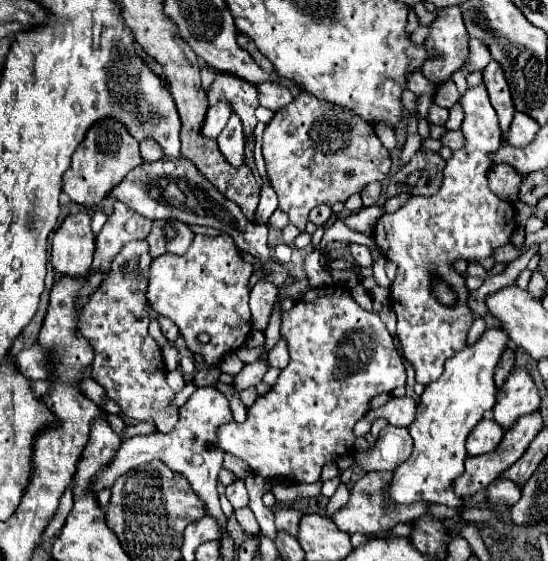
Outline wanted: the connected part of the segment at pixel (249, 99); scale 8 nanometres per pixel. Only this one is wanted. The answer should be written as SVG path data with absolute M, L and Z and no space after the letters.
M219 74L215 82L207 90L209 104L217 104L219 100L229 100L233 106L233 112L241 118L245 136L251 136L257 120L255 120L255 110L257 110L257 96L255 96L255 86L249 82L239 80L233 74Z

